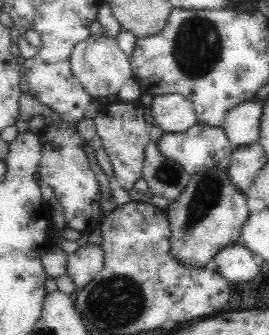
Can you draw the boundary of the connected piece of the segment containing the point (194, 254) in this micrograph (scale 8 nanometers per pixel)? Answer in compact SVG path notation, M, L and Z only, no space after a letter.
M226 164L194 174L187 189L166 209L171 230L169 245L171 255L183 264L209 264L220 249L238 243L239 232L250 213L247 209L248 195L232 183Z

